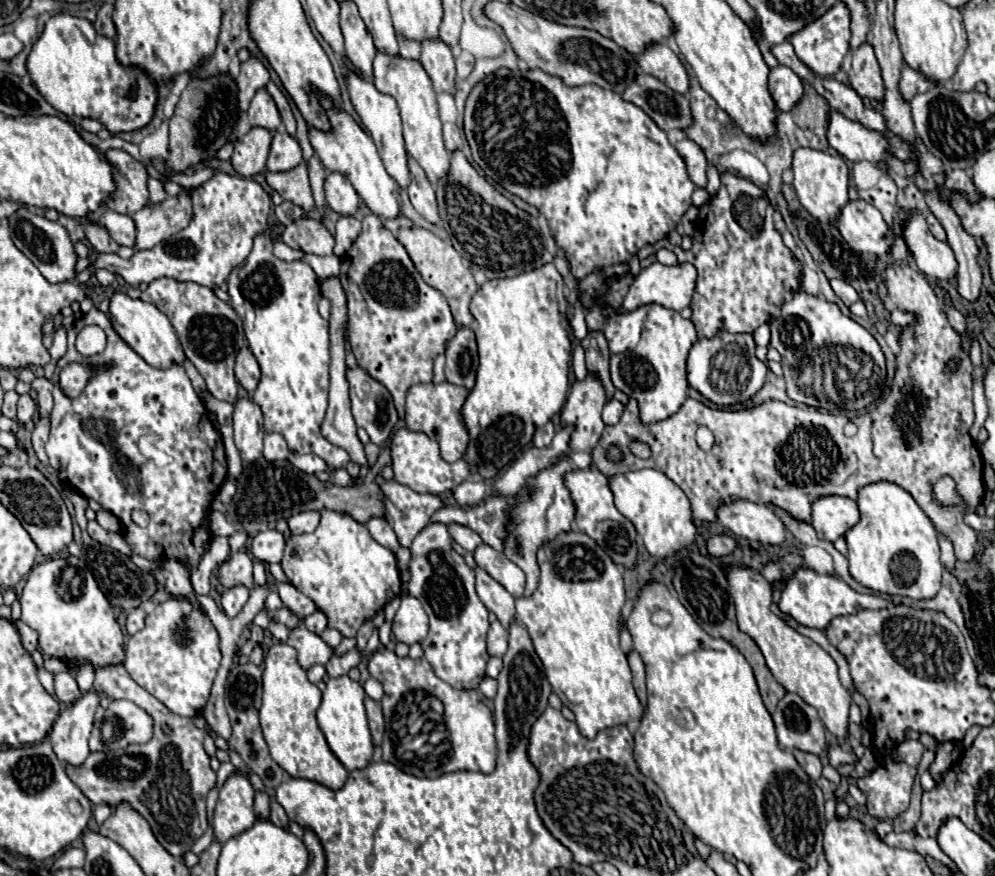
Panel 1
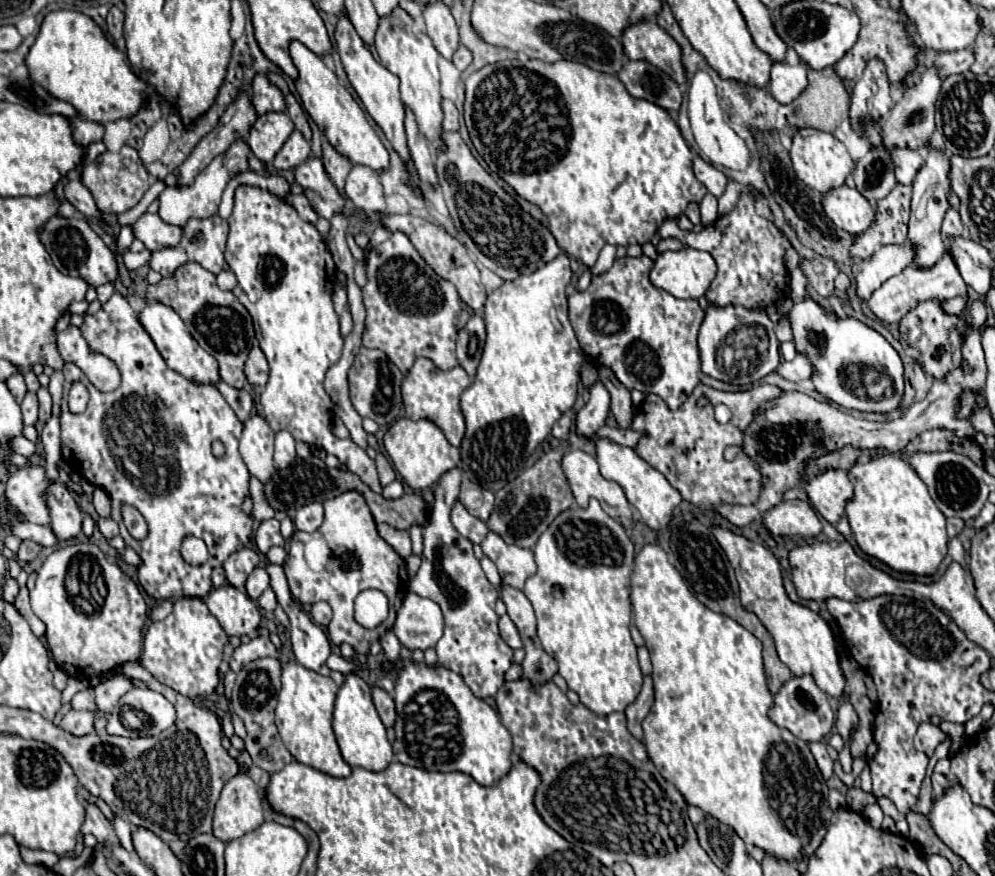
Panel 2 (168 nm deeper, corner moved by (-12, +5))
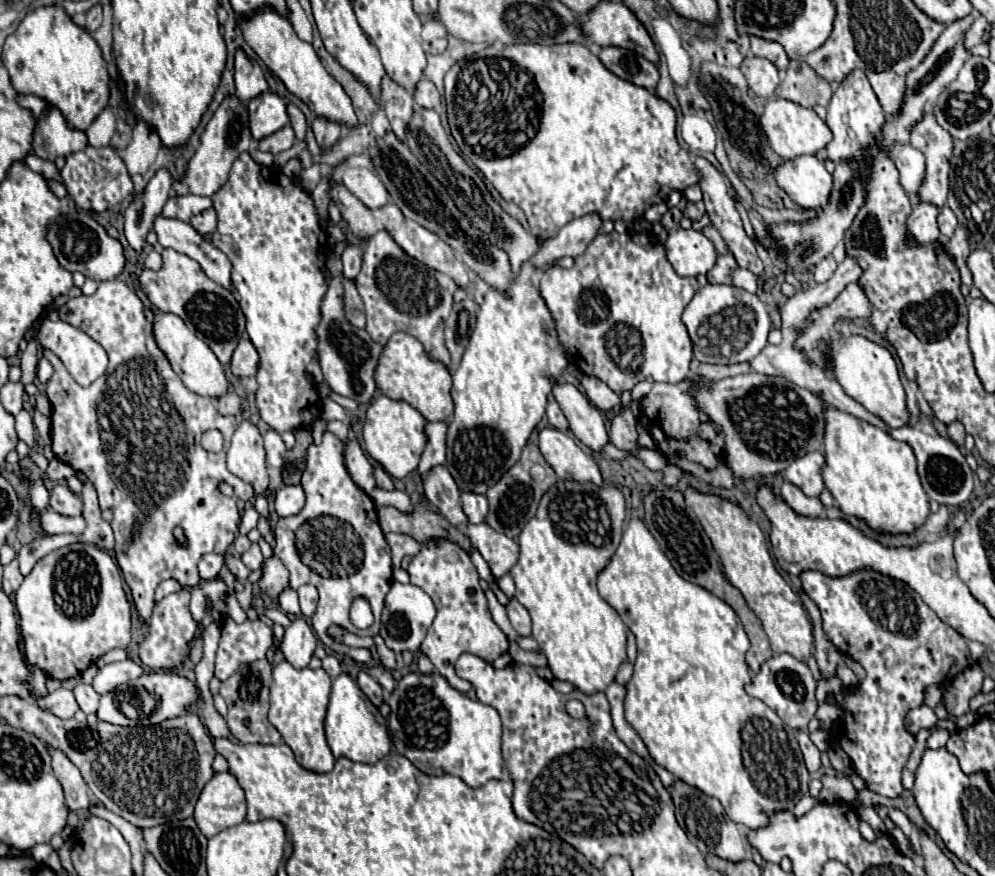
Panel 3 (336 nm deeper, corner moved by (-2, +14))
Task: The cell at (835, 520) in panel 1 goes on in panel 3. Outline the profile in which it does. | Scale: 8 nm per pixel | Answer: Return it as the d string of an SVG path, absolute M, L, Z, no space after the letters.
M822 451L806 453L784 471L784 479L792 485L798 485L802 493L806 493L806 497L820 497L820 493L824 491L822 465L826 465Z

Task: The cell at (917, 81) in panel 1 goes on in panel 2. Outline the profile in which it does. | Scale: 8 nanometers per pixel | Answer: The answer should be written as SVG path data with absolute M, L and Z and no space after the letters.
M964 48L964 50L952 50L952 52L942 52L936 62L940 68L940 76L952 76L952 74L962 74L968 72L970 66L974 64L974 50L972 48Z

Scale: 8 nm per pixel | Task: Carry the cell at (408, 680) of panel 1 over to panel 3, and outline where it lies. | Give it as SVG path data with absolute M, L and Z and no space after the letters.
M408 673L404 675L392 695L386 701L390 705L388 729L392 743L400 755L410 759L420 771L430 775L450 773L460 777L470 787L480 787L490 779L502 779L502 751L500 751L500 737L502 737L502 723L500 715L494 707L484 705L480 701L472 701L468 695L456 691L440 673Z

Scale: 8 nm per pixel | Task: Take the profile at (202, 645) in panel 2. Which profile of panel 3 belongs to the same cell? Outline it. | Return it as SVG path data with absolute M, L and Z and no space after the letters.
M180 589L178 593L172 593L156 603L154 613L148 621L148 633L138 645L140 661L152 669L152 671L172 671L184 665L184 659L190 655L198 623L192 619L192 613L188 609L190 605L190 589Z

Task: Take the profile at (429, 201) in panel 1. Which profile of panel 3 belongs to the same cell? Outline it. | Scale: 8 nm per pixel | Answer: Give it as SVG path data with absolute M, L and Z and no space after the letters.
M384 77L380 101L382 101L382 107L386 111L386 117L390 119L392 131L396 133L396 137L402 143L406 143L406 125L410 123L410 117L414 113L412 111L412 105L414 105L412 95L404 87L396 85L390 77Z

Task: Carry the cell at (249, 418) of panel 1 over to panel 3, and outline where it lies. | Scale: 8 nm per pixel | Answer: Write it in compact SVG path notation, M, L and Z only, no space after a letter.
M244 419L240 421L230 449L228 449L228 469L250 483L256 493L266 493L268 489L268 471L266 471L266 451L258 427Z

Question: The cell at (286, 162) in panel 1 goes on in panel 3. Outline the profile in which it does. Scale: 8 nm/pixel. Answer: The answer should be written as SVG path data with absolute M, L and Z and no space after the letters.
M286 125L280 131L276 131L276 133L268 135L268 137L264 137L262 141L258 141L258 149L260 151L268 151L272 155L278 155L278 153L290 149L294 145L294 141L296 141L294 131L292 131L290 125Z

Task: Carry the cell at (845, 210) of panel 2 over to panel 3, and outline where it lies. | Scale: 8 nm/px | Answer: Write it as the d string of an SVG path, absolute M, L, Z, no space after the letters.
M802 155L792 161L784 161L774 169L778 185L804 209L822 209L830 201L832 175L814 155Z

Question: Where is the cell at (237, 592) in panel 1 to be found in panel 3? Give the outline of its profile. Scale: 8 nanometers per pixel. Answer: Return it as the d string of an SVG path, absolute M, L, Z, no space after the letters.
M252 543L252 547L242 555L242 563L250 569L250 571L256 571L260 565L262 565L262 553L260 553L260 547L258 543Z

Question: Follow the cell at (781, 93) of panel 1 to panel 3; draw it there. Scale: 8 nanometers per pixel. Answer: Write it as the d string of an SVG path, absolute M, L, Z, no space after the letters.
M746 57L742 63L742 73L746 75L750 89L760 95L760 97L772 97L778 81L780 81L780 71L772 61L766 61L762 57Z

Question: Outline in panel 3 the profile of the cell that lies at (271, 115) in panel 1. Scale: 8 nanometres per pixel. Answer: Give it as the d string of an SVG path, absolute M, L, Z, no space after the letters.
M242 49L236 51L234 77L236 77L236 95L242 101L250 101L250 99L258 97L260 93L268 91L268 83L264 79L264 71Z

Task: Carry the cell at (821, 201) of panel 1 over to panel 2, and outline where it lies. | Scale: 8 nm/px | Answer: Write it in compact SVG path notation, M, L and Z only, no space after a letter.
M800 128L794 138L792 138L792 148L790 148L790 160L794 166L796 176L810 186L812 190L824 194L830 188L842 186L844 178L852 172L854 160L850 158L846 146L834 138L830 132L822 132L822 130L814 130L814 128Z

